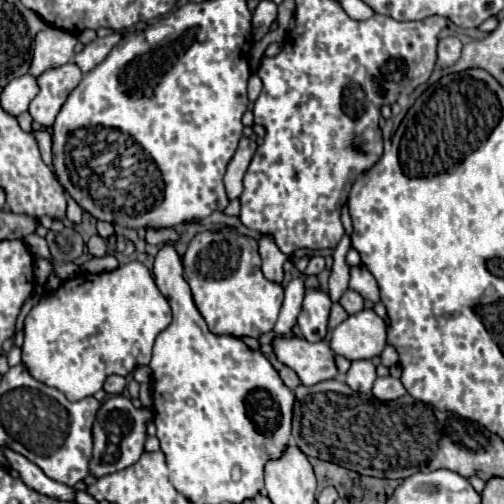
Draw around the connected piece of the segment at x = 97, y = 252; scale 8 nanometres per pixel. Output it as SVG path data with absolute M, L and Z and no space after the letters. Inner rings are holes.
M94 235L94 237L90 237L90 241L86 243L86 247L88 247L88 251L90 251L90 255L94 255L94 257L104 257L106 255L106 239L102 239L100 235Z

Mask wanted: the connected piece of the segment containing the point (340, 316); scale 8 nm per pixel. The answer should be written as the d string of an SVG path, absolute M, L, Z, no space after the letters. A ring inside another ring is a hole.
M334 303L332 311L330 311L330 329L334 329L336 325L340 325L346 317L348 317L348 313L344 311L344 307L340 303Z

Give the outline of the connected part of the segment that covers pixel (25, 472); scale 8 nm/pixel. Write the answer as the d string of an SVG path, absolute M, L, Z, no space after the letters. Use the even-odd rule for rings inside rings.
M2 449L6 459L10 461L12 469L16 469L20 473L20 479L34 491L48 495L52 499L58 501L74 501L74 487L68 487L64 483L58 483L50 477L46 477L46 473L34 465L32 461L26 461L26 457L22 457L20 453L10 453L10 449Z

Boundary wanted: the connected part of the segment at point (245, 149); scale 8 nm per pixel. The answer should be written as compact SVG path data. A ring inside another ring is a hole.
M242 137L240 139L240 145L238 145L238 151L234 153L230 165L228 165L228 171L226 171L226 177L224 177L224 183L226 183L226 193L228 193L228 199L238 199L242 195L242 179L244 179L244 173L252 161L256 153L256 143L248 137Z

